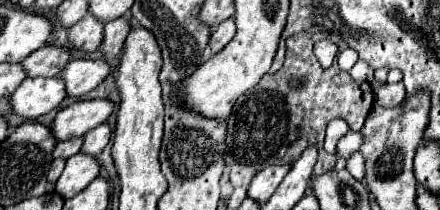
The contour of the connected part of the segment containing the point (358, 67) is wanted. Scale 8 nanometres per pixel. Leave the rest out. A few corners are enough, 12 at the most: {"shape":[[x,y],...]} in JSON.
{"shape":[[357,61],[349,73],[360,83],[371,83],[374,70]]}

